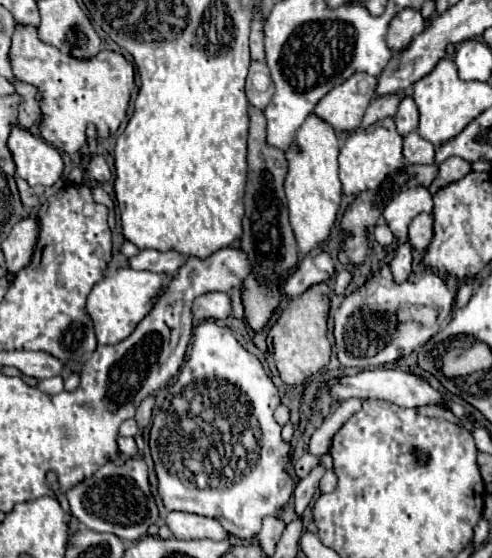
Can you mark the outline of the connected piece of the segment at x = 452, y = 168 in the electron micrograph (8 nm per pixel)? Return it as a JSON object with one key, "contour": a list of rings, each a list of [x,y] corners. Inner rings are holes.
{"contour":[[[445,159],[443,163],[439,163],[439,175],[435,179],[435,183],[429,187],[429,191],[435,195],[443,185],[455,183],[459,179],[463,179],[465,175],[471,173],[471,165],[463,159]]]}

